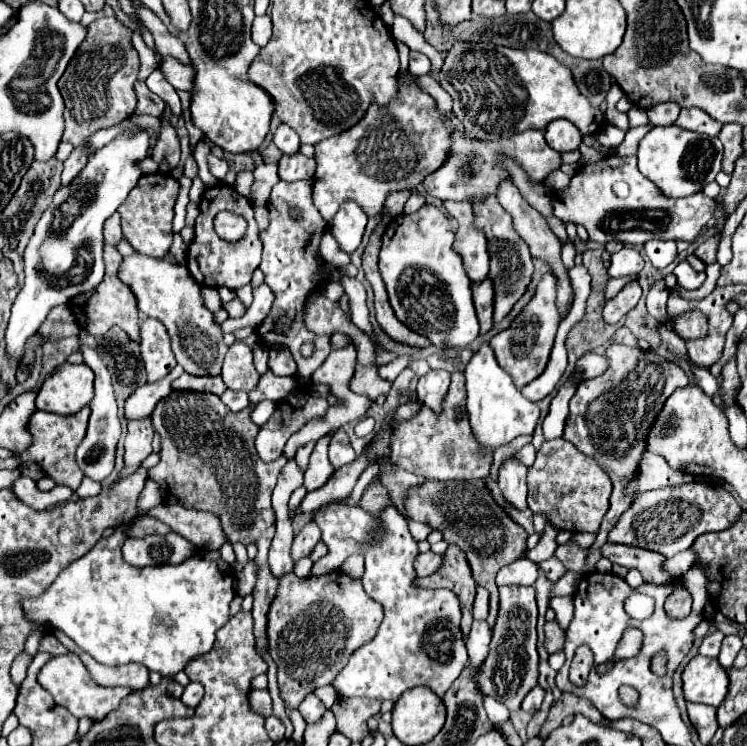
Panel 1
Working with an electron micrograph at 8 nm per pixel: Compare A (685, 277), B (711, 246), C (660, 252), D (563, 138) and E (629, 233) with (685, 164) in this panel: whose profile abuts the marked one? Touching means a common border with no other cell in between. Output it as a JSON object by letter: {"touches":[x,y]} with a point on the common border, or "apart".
{"A":"apart","B":"apart","C":"apart","D":"apart","E":{"touches":[659,187]}}

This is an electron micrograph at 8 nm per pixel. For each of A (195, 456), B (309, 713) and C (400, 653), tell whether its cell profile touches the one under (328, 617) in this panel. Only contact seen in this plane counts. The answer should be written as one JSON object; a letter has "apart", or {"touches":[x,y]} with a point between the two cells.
{"A":{"touches":[267,613]},"B":{"touches":[305,696]},"C":{"touches":[376,632]}}

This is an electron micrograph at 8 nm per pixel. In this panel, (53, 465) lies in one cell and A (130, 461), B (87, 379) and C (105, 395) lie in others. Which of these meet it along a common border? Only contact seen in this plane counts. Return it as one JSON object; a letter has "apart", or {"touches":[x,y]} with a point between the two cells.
{"A":"apart","B":{"touches":[61,414]},"C":{"touches":[81,441]}}

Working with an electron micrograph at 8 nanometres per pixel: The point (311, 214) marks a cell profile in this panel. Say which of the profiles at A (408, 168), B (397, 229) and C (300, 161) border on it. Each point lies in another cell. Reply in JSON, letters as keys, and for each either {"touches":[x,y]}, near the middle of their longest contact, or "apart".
{"A":{"touches":[315,205]},"B":"apart","C":{"touches":[296,180]}}

